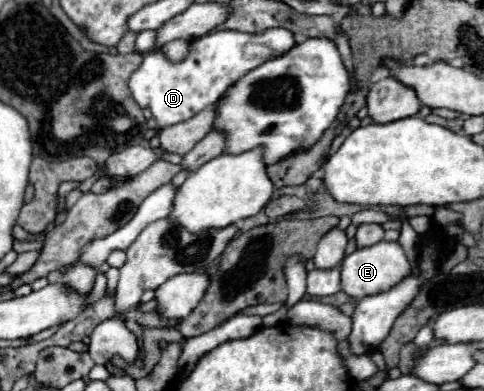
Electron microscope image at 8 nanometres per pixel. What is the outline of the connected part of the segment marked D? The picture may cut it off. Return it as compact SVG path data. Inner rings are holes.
M270 28L260 34L246 34L234 30L214 30L190 44L188 58L174 64L160 50L144 54L142 66L130 78L134 100L142 108L150 108L158 128L166 128L192 118L206 106L216 104L230 86L256 66L286 54L296 46L294 34L286 28Z

